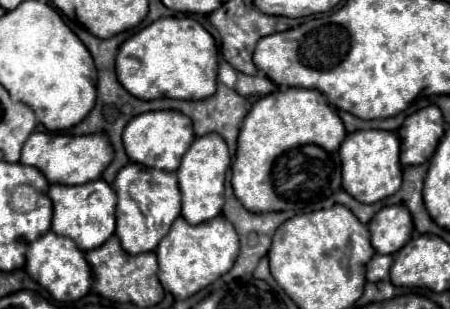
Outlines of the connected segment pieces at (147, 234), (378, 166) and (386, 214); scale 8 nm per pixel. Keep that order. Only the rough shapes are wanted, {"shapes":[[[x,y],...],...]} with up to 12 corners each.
{"shapes":[[[130,162],[116,174],[116,236],[152,252],[180,216],[176,174]],[[350,132],[342,188],[374,204],[402,184],[400,138]],[[404,204],[384,206],[370,222],[378,254],[394,254],[412,236]]]}

